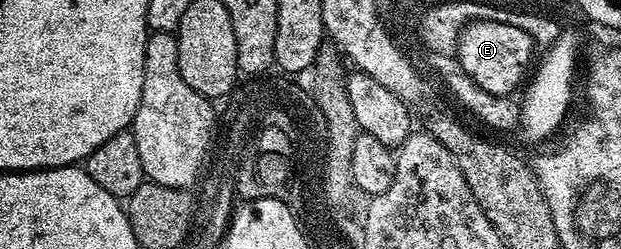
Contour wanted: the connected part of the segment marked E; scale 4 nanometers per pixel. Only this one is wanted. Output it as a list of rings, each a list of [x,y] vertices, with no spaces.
[[[469,21],[460,32],[455,56],[460,57],[459,68],[466,76],[474,81],[480,88],[494,94],[511,94],[511,89],[519,90],[522,85],[519,79],[512,77],[512,69],[516,73],[524,73],[528,69],[528,64],[532,61],[532,51],[534,51],[533,41],[526,31],[519,30],[518,27],[511,26],[510,23],[494,21]]]

